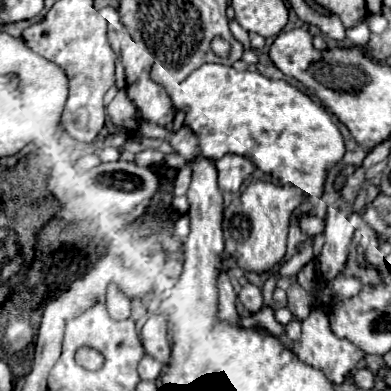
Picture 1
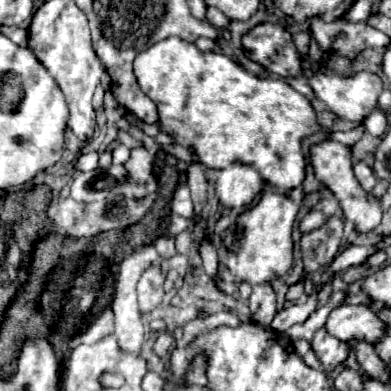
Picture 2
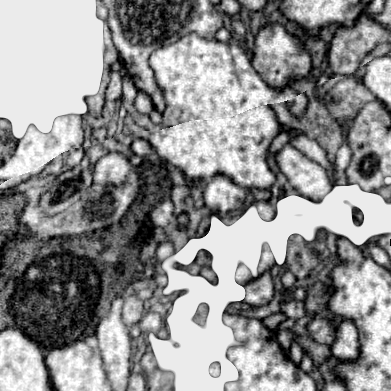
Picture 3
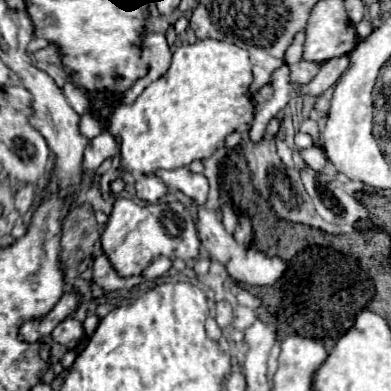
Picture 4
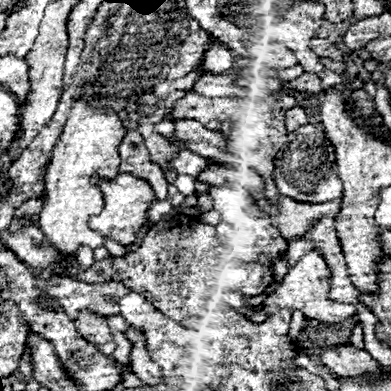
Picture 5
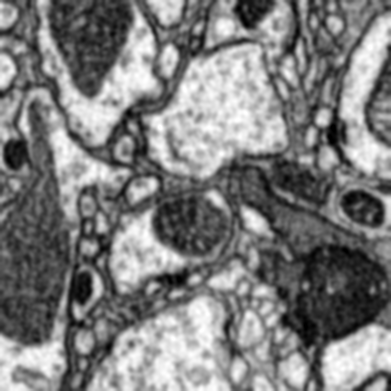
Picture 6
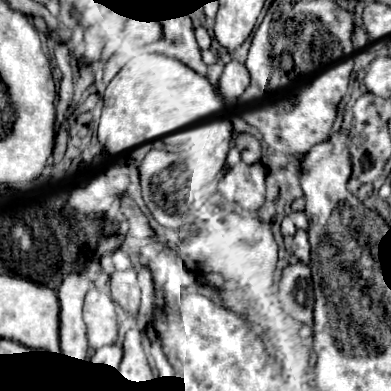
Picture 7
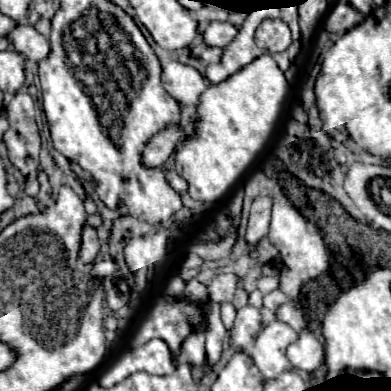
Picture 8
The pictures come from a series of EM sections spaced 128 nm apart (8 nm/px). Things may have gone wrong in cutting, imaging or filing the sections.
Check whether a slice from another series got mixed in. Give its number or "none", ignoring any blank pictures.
5

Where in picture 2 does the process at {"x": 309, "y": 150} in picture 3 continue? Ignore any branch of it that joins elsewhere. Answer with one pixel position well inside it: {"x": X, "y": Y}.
{"x": 365, "y": 178}

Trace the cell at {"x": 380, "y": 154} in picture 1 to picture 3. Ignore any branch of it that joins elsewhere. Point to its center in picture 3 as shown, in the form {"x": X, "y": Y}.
{"x": 309, "y": 180}

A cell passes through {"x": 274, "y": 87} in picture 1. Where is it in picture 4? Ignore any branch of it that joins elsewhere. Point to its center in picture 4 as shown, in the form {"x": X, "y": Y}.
{"x": 184, "y": 117}

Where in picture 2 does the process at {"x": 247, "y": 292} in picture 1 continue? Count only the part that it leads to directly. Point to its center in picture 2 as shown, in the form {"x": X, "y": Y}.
{"x": 261, "y": 304}

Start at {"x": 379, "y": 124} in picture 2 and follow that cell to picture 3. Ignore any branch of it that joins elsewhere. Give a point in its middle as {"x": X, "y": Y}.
{"x": 342, "y": 156}

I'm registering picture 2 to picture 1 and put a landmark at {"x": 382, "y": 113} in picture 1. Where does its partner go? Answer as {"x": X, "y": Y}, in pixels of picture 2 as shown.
{"x": 364, "y": 97}

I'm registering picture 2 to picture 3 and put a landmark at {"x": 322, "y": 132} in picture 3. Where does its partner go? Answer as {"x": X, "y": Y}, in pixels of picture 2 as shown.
{"x": 348, "y": 127}

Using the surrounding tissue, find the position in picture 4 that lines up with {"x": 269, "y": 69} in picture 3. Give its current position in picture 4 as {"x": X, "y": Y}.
{"x": 141, "y": 69}

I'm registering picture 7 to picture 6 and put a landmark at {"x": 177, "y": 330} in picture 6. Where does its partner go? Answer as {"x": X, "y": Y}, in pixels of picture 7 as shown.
{"x": 199, "y": 322}

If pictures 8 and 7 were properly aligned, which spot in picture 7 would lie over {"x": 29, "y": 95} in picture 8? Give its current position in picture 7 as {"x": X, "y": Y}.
{"x": 356, "y": 93}

